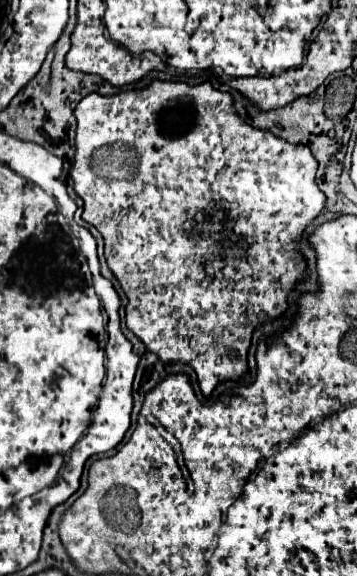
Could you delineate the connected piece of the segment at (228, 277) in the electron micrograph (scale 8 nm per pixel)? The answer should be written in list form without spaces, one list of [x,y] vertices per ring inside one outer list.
[[[156,79],[142,91],[124,91],[110,97],[92,93],[78,103],[76,119],[78,119],[76,161],[72,165],[70,175],[74,179],[76,193],[84,199],[82,219],[94,225],[102,233],[108,267],[112,269],[112,273],[116,275],[116,279],[120,281],[128,297],[126,325],[136,337],[144,341],[148,351],[160,357],[160,361],[190,363],[198,375],[202,393],[208,397],[218,383],[246,373],[248,369],[246,353],[250,347],[252,331],[260,325],[260,321],[280,317],[286,311],[286,295],[306,271],[304,259],[296,253],[296,239],[300,239],[304,229],[310,225],[310,221],[318,217],[326,201],[324,193],[316,187],[316,169],[318,169],[316,159],[312,159],[308,147],[284,143],[282,139],[276,139],[272,133],[258,131],[246,125],[236,115],[230,93],[216,91],[208,81],[190,87],[186,83]]]

